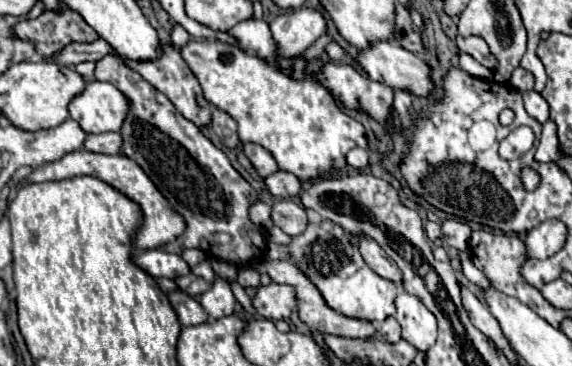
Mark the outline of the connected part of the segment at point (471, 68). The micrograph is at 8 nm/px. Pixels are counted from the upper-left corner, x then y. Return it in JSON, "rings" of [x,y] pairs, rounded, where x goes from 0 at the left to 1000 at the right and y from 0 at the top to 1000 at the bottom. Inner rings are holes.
{"rings":[[[801,139],[801,183],[825,210],[843,210],[843,216],[860,216],[864,210],[864,199],[857,189],[839,178],[825,150],[818,150],[811,139]]]}

